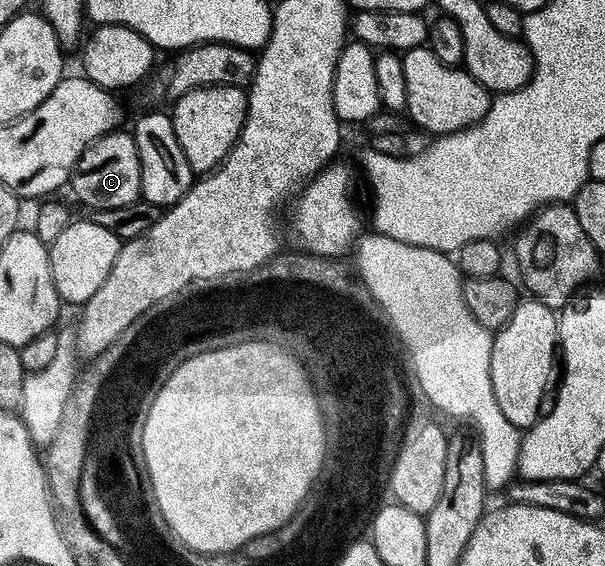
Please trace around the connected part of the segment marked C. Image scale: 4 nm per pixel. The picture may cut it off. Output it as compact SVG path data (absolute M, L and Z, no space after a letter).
M115 130L94 140L78 159L78 164L68 181L74 187L75 196L90 210L115 210L116 206L128 206L142 195L142 171L138 147L129 131Z

